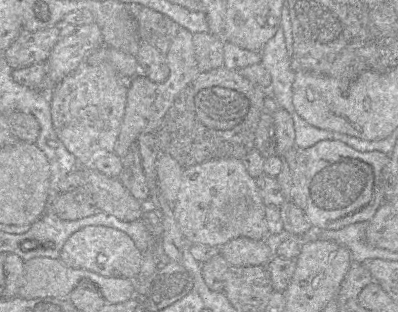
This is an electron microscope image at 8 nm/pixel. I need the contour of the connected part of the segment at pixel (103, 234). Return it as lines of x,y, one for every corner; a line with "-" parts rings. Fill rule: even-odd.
90,225
67,239
59,259
68,267
86,269
105,277
135,279
142,265
143,253
125,232
102,225

